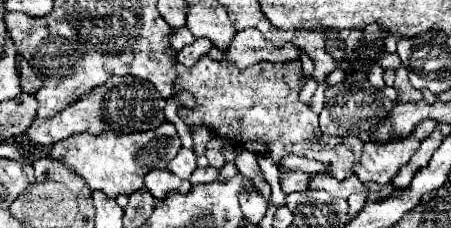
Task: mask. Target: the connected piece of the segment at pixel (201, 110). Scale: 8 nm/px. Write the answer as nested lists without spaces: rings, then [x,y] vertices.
[[[204,55],[194,67],[178,63],[176,71],[176,93],[188,91],[196,99],[192,109],[178,107],[178,115],[186,125],[204,125],[214,135],[228,139],[238,149],[248,149],[254,155],[268,153],[274,163],[280,163],[286,155],[298,155],[328,165],[328,173],[340,181],[352,175],[352,151],[342,145],[342,137],[320,133],[318,115],[312,113],[312,109],[298,97],[308,79],[302,73],[300,61],[260,61],[246,69],[224,69],[218,61]]]

